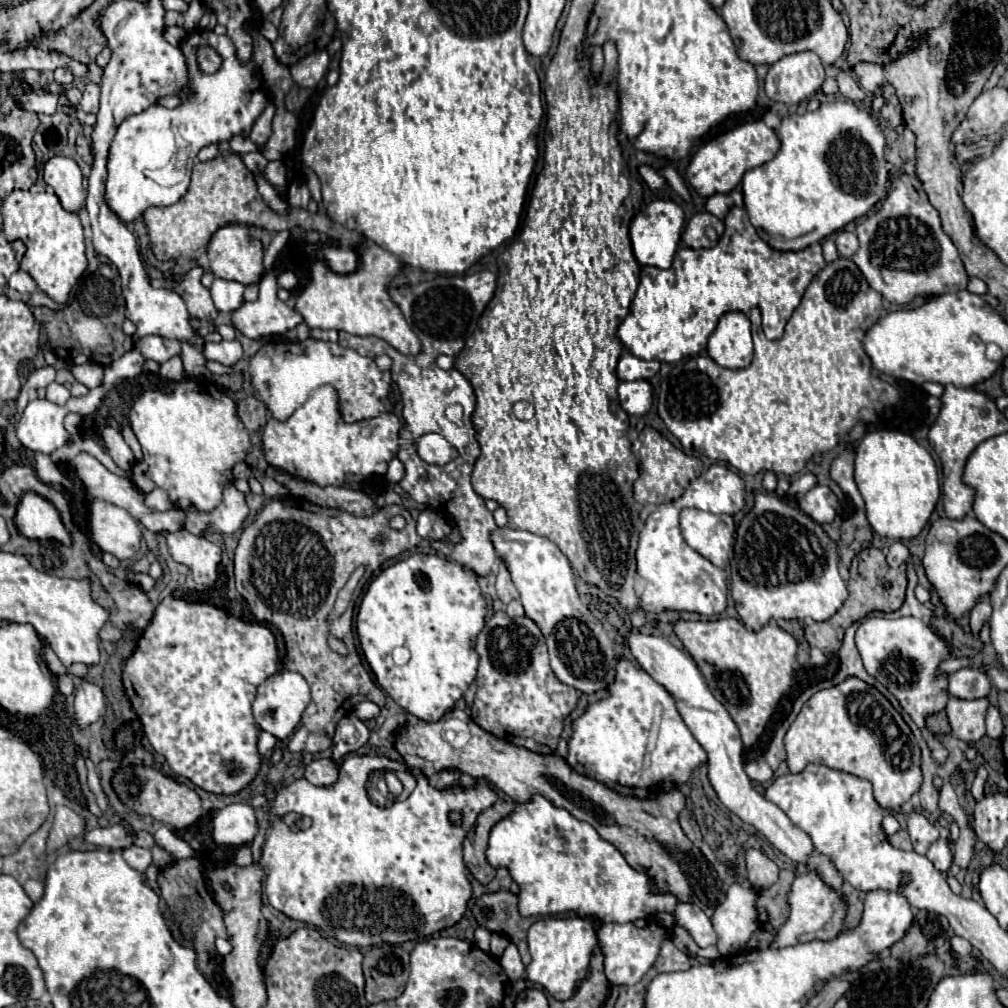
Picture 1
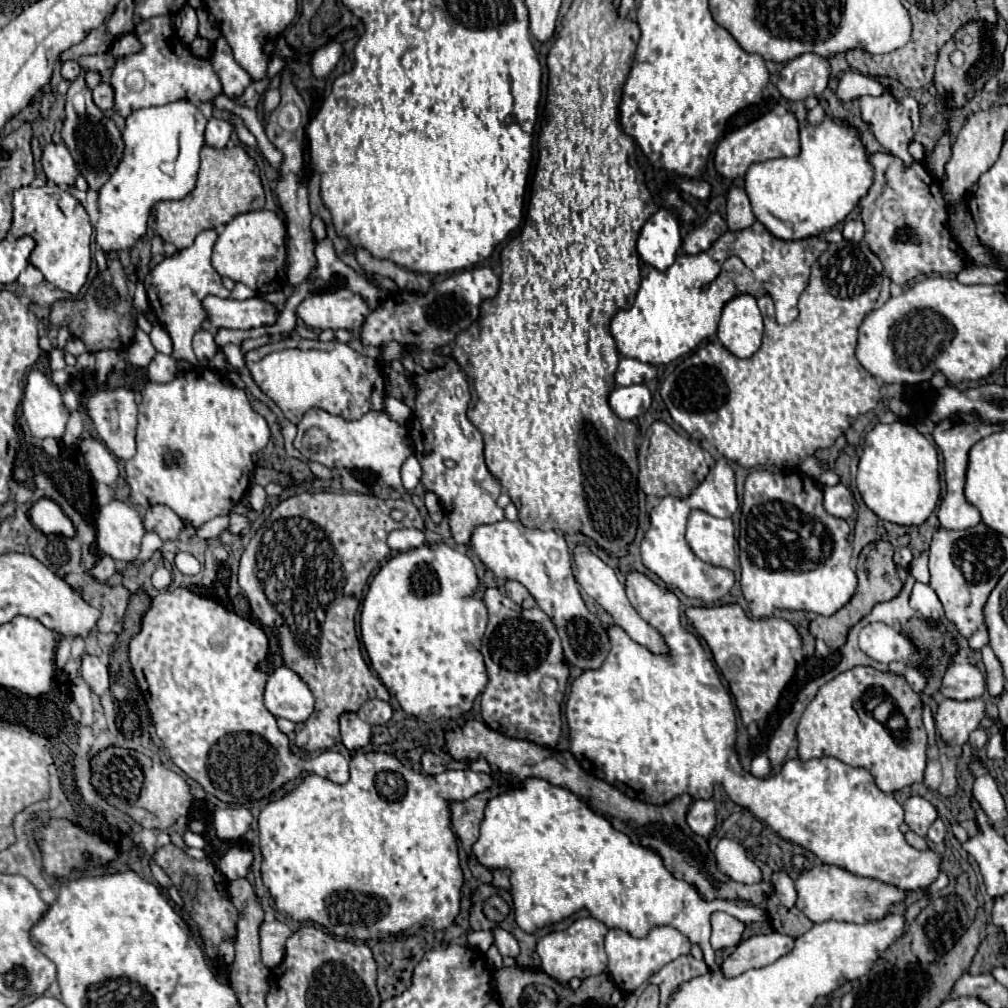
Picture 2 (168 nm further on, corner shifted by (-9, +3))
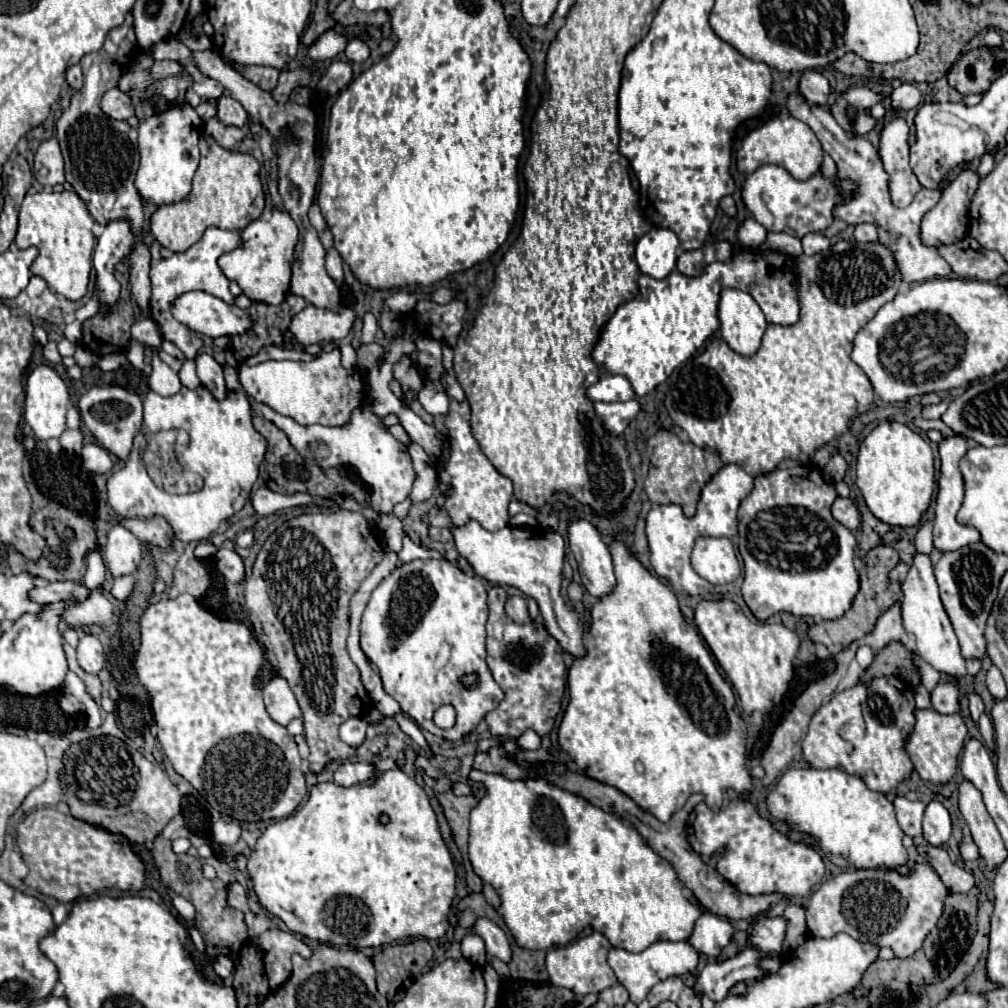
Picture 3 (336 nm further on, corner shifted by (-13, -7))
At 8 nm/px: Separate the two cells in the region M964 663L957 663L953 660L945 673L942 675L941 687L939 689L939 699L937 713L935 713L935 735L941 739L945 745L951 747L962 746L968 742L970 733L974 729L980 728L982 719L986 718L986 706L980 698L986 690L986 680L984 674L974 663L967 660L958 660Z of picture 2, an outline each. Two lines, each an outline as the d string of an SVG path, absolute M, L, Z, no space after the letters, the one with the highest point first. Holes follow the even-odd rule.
M953 660L942 675L939 697L967 701L978 699L986 690L984 674L974 663L967 660Z
M941 698L935 713L935 735L945 745L962 746L968 742L970 733L980 728L986 718L986 706L981 698L967 701Z

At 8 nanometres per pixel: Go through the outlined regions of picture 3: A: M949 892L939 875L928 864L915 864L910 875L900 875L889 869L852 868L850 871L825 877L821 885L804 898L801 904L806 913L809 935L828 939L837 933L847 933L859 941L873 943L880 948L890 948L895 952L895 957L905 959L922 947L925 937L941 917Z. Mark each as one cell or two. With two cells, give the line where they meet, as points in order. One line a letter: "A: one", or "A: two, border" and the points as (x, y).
A: one

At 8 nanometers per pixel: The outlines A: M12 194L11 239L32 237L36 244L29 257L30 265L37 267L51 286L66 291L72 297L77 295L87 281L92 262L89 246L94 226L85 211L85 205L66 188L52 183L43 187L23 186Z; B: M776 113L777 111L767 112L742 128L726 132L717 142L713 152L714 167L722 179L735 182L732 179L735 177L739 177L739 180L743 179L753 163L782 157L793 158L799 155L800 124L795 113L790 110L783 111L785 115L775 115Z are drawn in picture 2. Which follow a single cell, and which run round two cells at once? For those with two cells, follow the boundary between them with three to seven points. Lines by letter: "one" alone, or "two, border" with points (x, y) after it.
A: one
B: one

